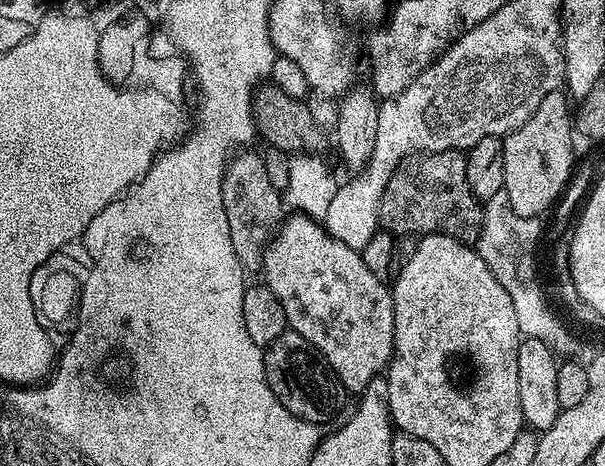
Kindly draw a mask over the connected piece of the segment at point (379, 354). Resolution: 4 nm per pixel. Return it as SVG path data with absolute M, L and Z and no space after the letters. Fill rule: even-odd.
M293 214L277 229L277 235L270 240L261 263L263 283L283 302L286 325L292 331L303 334L307 342L321 351L321 357L337 375L337 381L346 393L360 394L368 382L381 376L393 358L393 335L395 334L395 314L393 294L390 285L375 278L367 270L360 251L351 246L343 246L314 217Z

